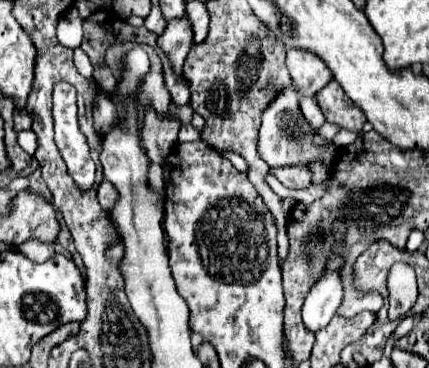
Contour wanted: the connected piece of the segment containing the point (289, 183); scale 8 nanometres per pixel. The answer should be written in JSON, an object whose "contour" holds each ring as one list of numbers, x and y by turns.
{"contour":[[278,167,278,169,270,169,270,173,286,187,290,189,302,189,312,185,312,177,310,171,306,167]]}

